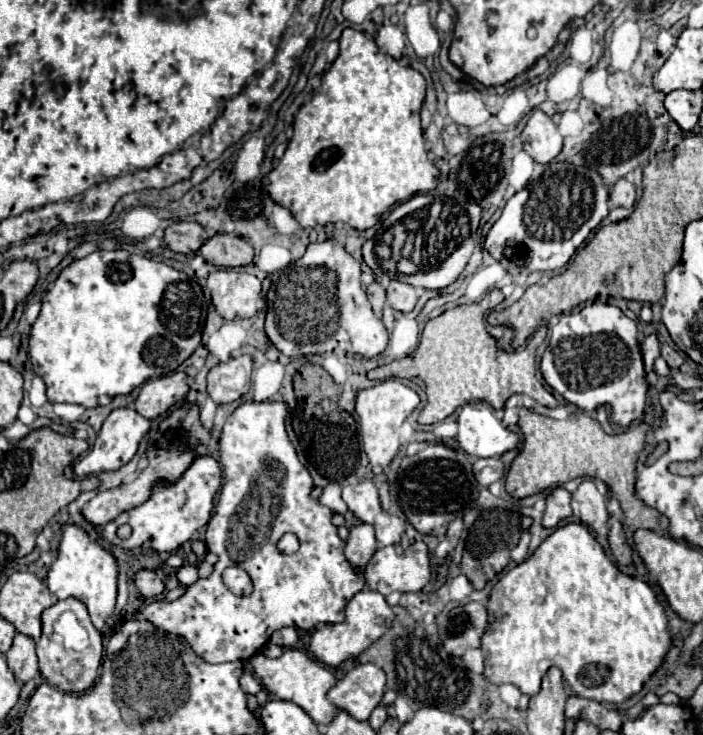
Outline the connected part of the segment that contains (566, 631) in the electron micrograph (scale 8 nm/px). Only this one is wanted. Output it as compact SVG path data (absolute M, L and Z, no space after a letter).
M566 524L562 528L556 528L538 548L536 552L522 564L514 566L512 570L508 570L506 574L500 576L500 580L496 582L496 586L492 588L492 594L490 594L490 602L488 602L488 612L490 612L490 620L494 616L494 624L490 622L490 634L482 636L482 654L484 654L484 676L488 682L492 684L504 684L504 682L510 682L514 686L518 686L526 696L534 696L540 688L540 682L546 674L548 668L552 666L558 666L564 674L564 680L568 682L570 690L576 694L576 696L582 696L582 698L590 698L590 700L596 700L596 702L610 702L610 704L622 704L626 702L628 698L632 698L634 694L638 694L642 690L642 686L648 682L648 678L664 664L666 660L666 654L672 646L672 636L670 636L670 630L668 630L668 618L666 618L666 612L662 608L662 604L658 602L654 590L634 578L634 576L628 576L624 572L620 572L616 568L616 564L606 556L604 548L598 544L598 540L590 534L590 530L584 526L584 524Z

